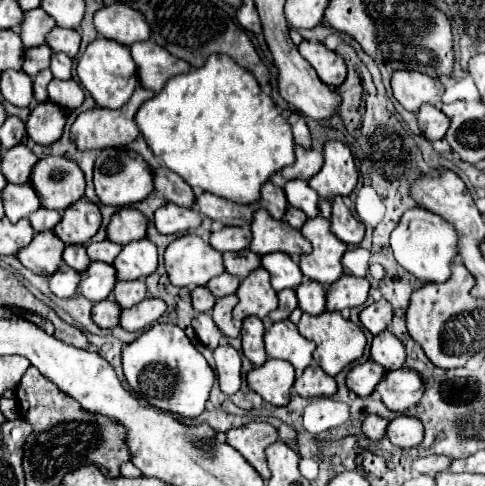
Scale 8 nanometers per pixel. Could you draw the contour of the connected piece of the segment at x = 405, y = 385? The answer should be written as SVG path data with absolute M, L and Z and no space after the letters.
M406 366L386 372L378 384L378 394L384 406L396 412L404 412L416 406L422 398L422 392L424 392L424 384L420 374Z

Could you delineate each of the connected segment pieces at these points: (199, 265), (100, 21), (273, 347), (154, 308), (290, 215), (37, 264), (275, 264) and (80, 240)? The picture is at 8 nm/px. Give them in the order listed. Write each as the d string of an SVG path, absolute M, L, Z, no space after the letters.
M196 234L178 236L164 252L168 278L176 286L204 286L210 278L224 272L222 254Z
M122 2L100 8L94 14L94 28L98 36L120 42L124 46L150 38L150 26L144 16Z
M280 320L266 328L264 344L268 358L286 360L296 370L304 370L306 366L312 364L314 342L300 336L296 324L292 324L290 320Z
M146 298L140 304L122 310L120 314L120 326L128 332L142 332L150 328L166 310L166 304L158 298Z
M288 208L286 210L286 214L284 214L284 222L288 222L292 228L296 228L296 230L300 230L302 228L302 224L306 222L306 216L304 216L304 212L300 212L298 208Z
M40 232L16 256L34 274L52 276L62 262L64 244L52 232Z
M284 252L262 256L262 268L270 272L270 284L276 292L284 288L298 288L298 284L302 282L302 272L298 264Z
M88 198L78 200L64 210L60 224L52 230L64 244L86 244L102 224L102 216L96 204Z

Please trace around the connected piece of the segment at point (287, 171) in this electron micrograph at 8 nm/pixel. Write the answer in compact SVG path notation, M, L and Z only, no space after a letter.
M296 146L294 154L296 154L294 164L282 168L282 176L286 180L302 178L304 182L308 182L322 168L322 154L316 150L306 150L302 146Z

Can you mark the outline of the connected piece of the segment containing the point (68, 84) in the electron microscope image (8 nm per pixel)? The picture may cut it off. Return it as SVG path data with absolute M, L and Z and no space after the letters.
M52 80L48 84L48 100L64 110L74 110L84 102L84 90L74 80Z

